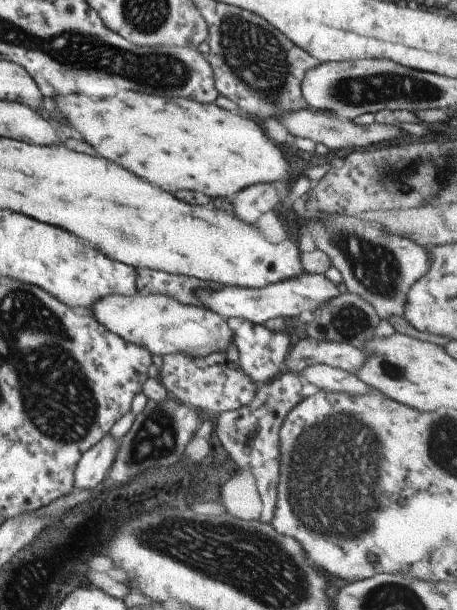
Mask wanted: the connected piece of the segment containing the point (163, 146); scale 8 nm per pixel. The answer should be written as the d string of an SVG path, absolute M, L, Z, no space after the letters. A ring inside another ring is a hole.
M133 90L121 91L121 93L115 93L111 97L101 98L95 101L90 97L73 92L68 94L55 94L51 99L56 111L64 118L68 126L78 131L83 142L93 147L99 157L109 159L113 165L119 165L119 167L135 173L137 177L141 177L141 179L157 185L159 189L163 189L165 193L171 193L171 195L175 191L195 191L195 193L203 193L207 197L229 197L229 195L233 195L237 191L240 192L241 189L248 188L253 184L275 184L283 197L287 180L295 179L289 176L289 167L287 167L286 158L283 158L283 155L277 149L277 145L265 136L261 125L249 117L243 118L237 114L233 114L229 110L221 109L215 106L213 102L210 104L202 104L198 101L185 99L184 97L166 98L160 95L139 93Z

